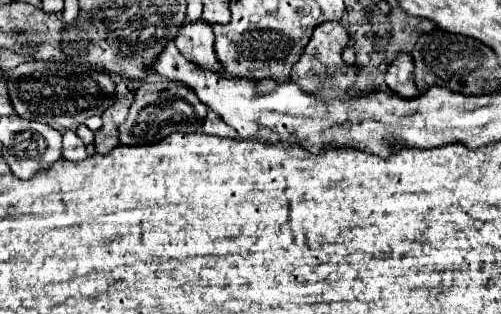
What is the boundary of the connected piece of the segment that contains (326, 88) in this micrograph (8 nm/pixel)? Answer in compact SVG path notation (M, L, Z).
M322 23L314 29L312 39L300 57L300 61L292 67L290 81L298 83L302 91L308 91L310 95L320 95L320 99L342 99L348 89L354 87L354 75L356 67L342 61L342 51L348 45L350 35L340 23Z

